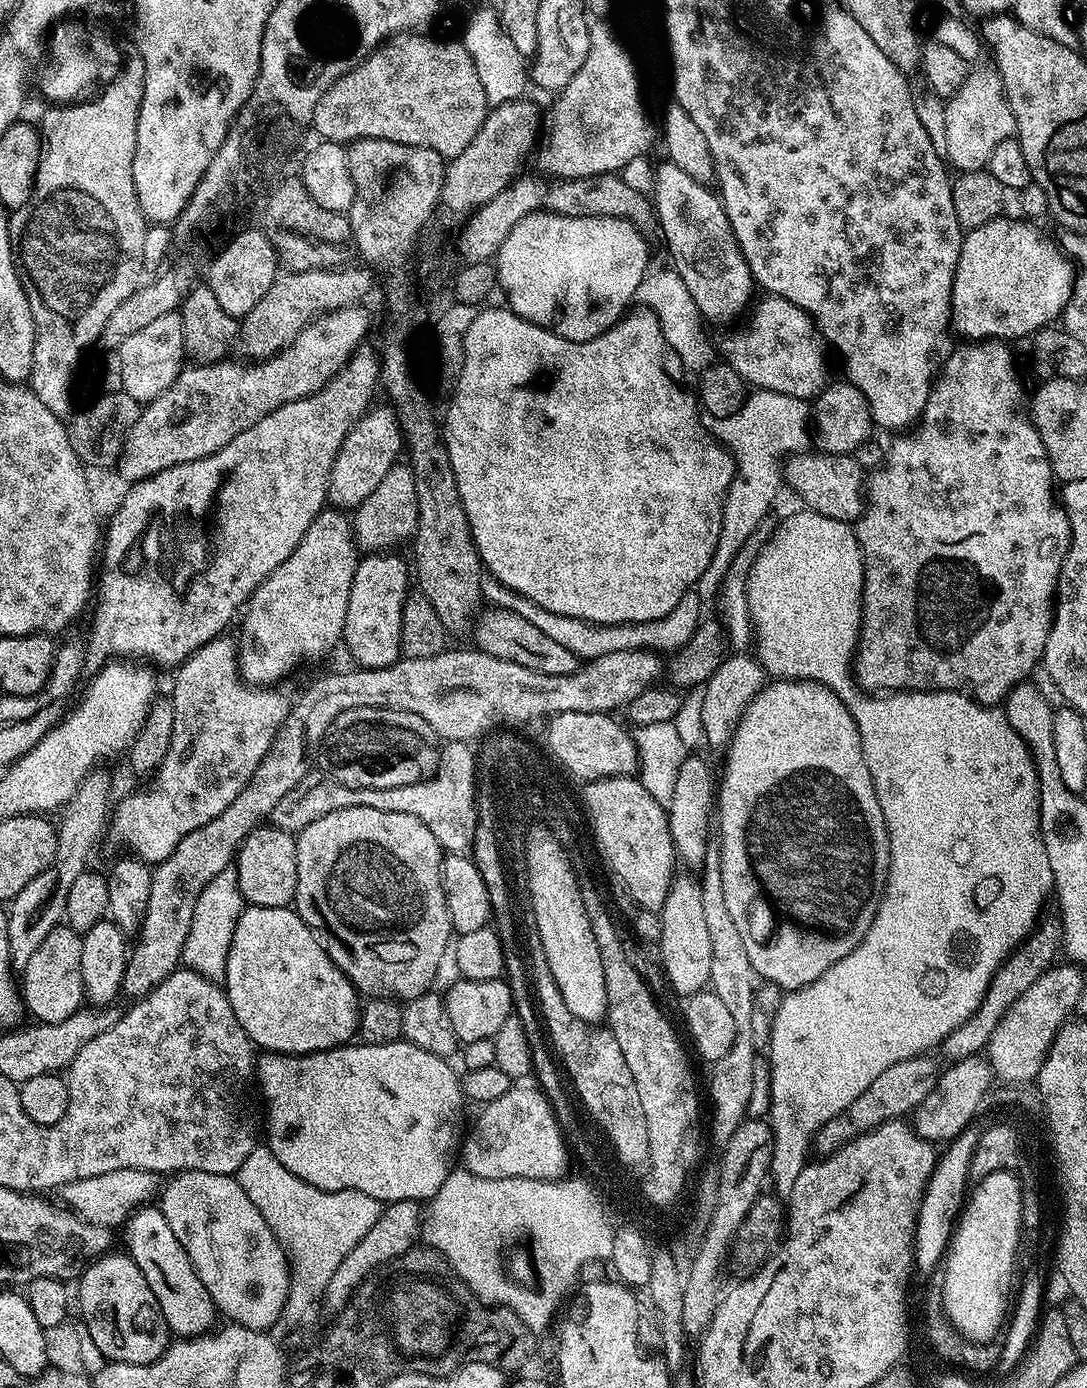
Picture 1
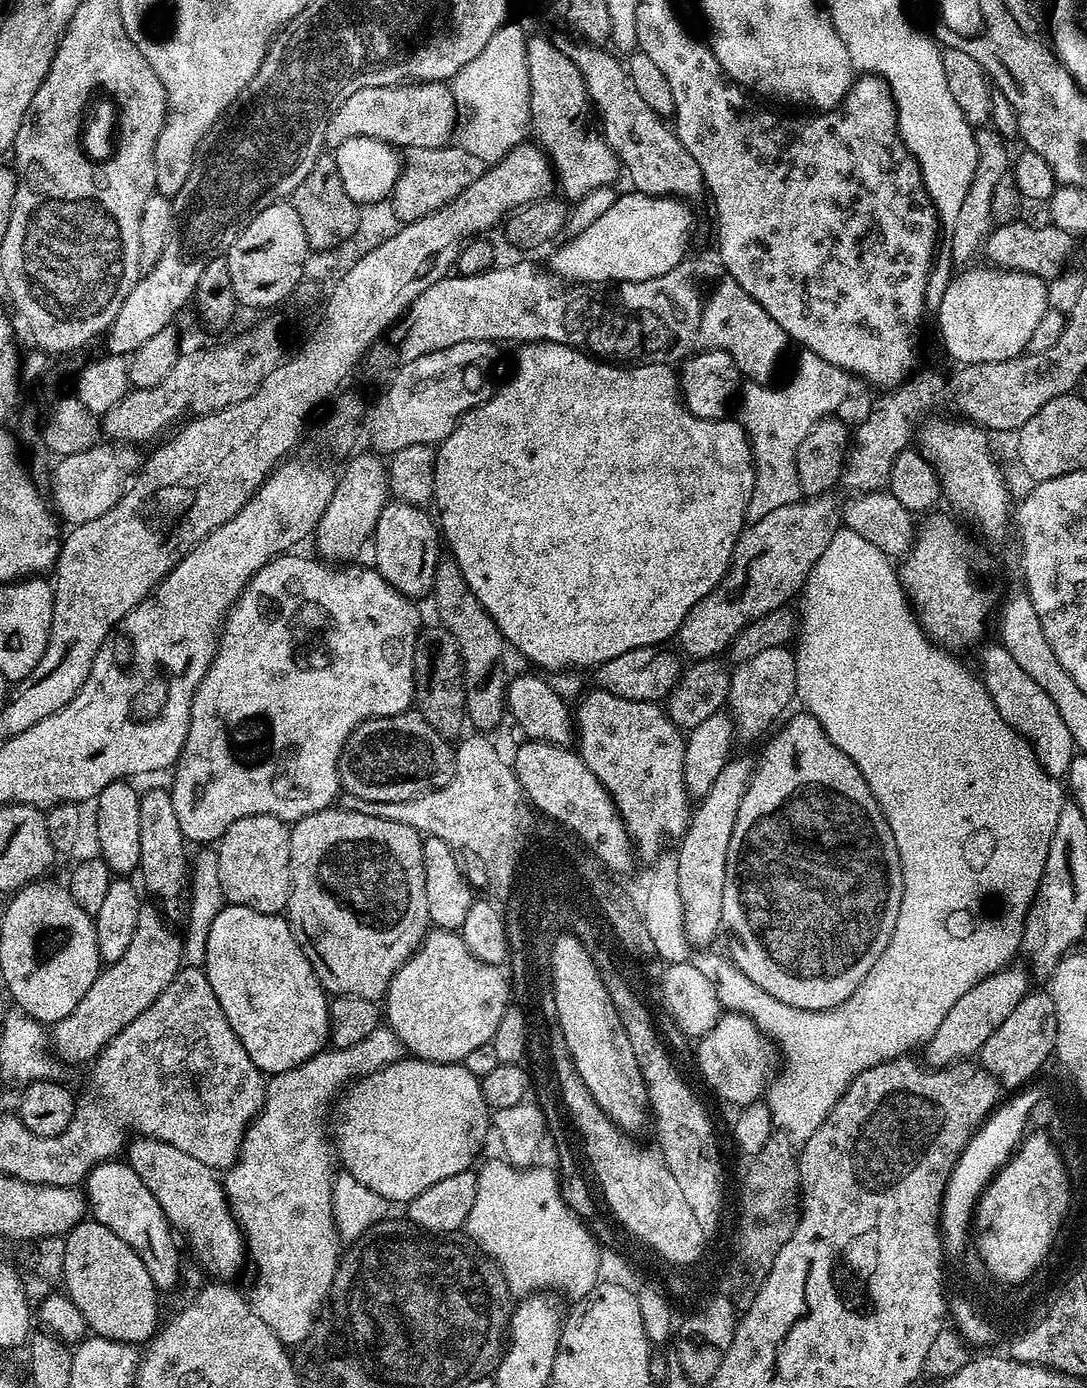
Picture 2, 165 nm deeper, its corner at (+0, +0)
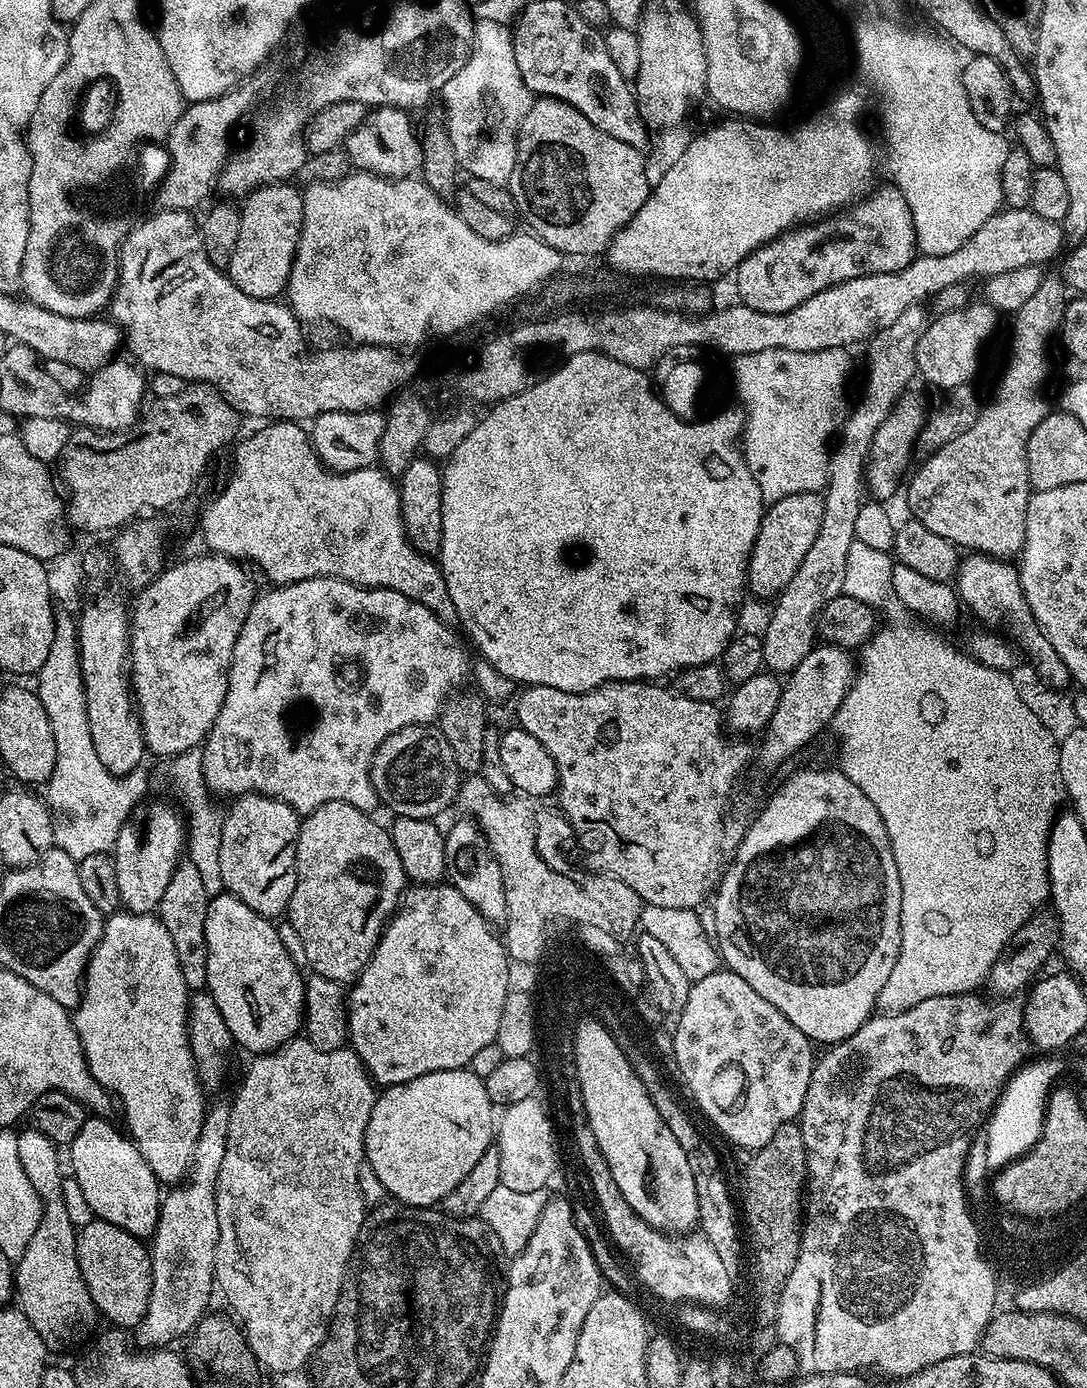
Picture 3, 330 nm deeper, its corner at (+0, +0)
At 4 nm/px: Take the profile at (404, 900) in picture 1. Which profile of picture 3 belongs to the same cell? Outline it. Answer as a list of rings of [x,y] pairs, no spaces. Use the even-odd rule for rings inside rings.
[[[335,800],[318,806],[300,821],[300,833],[296,839],[296,885],[288,903],[286,920],[302,938],[306,950],[305,965],[312,967],[315,975],[331,980],[355,981],[368,965],[384,927],[399,908],[406,891],[402,858],[398,858],[398,850],[394,850],[391,831],[372,819],[376,818]]]

